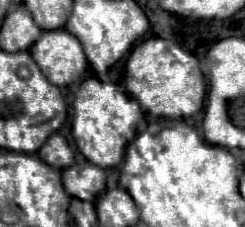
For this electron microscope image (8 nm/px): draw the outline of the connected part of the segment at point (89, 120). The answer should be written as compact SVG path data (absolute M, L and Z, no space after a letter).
M89 77L81 83L75 95L75 119L72 121L72 135L75 137L77 149L97 167L109 169L117 167L124 158L125 145L136 135L137 121L141 117L142 108L134 99L114 83L101 82L97 77Z

